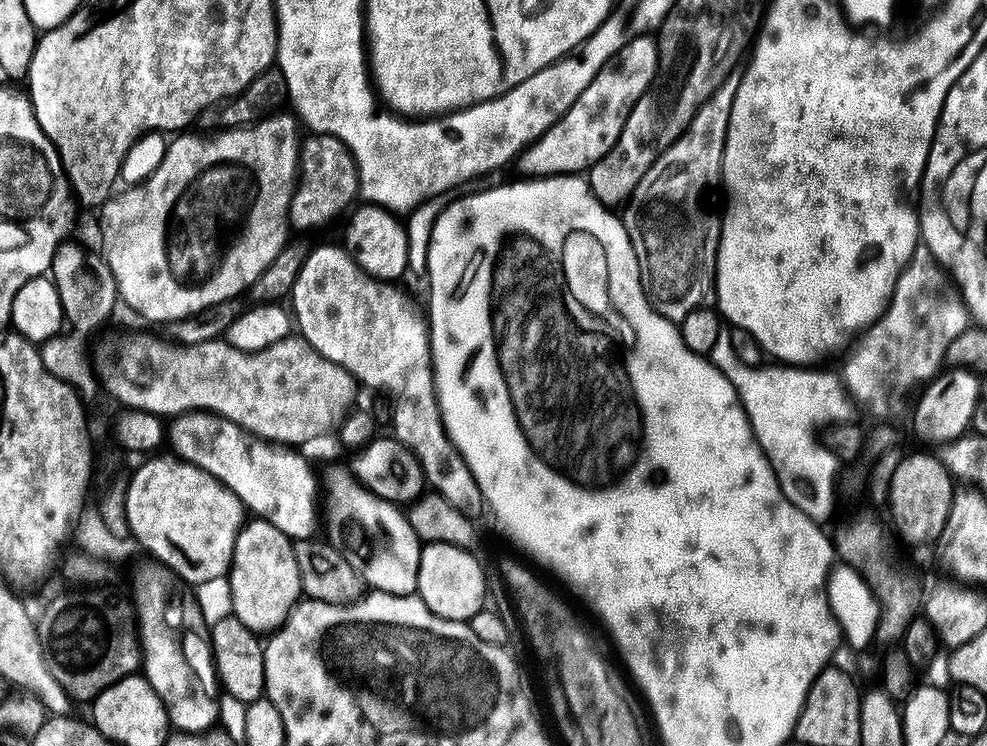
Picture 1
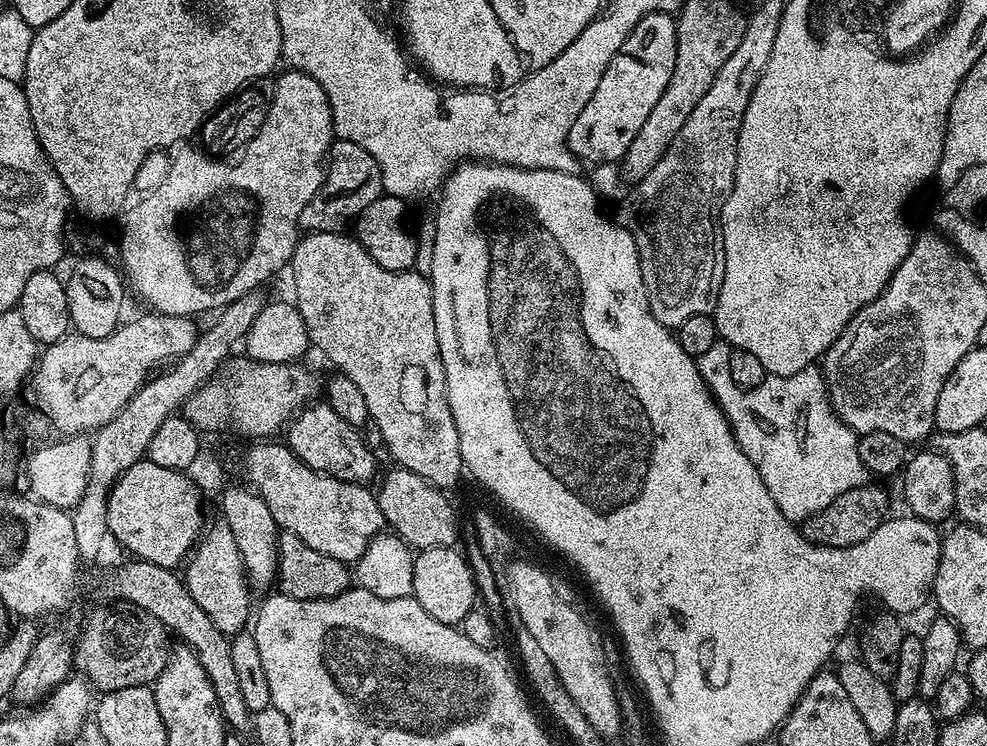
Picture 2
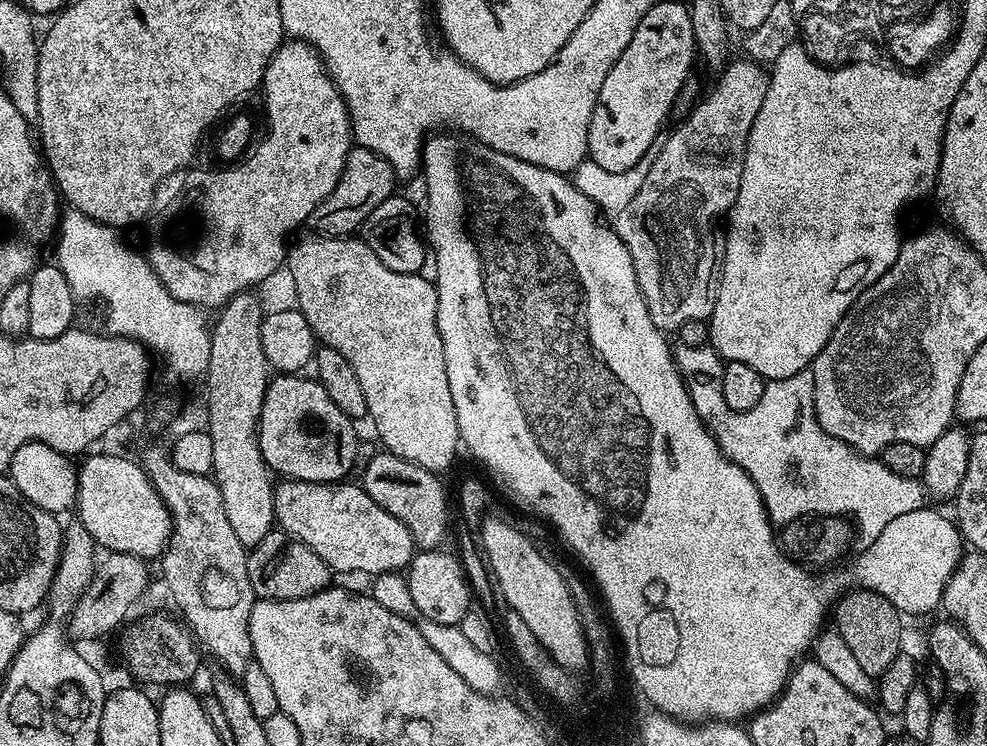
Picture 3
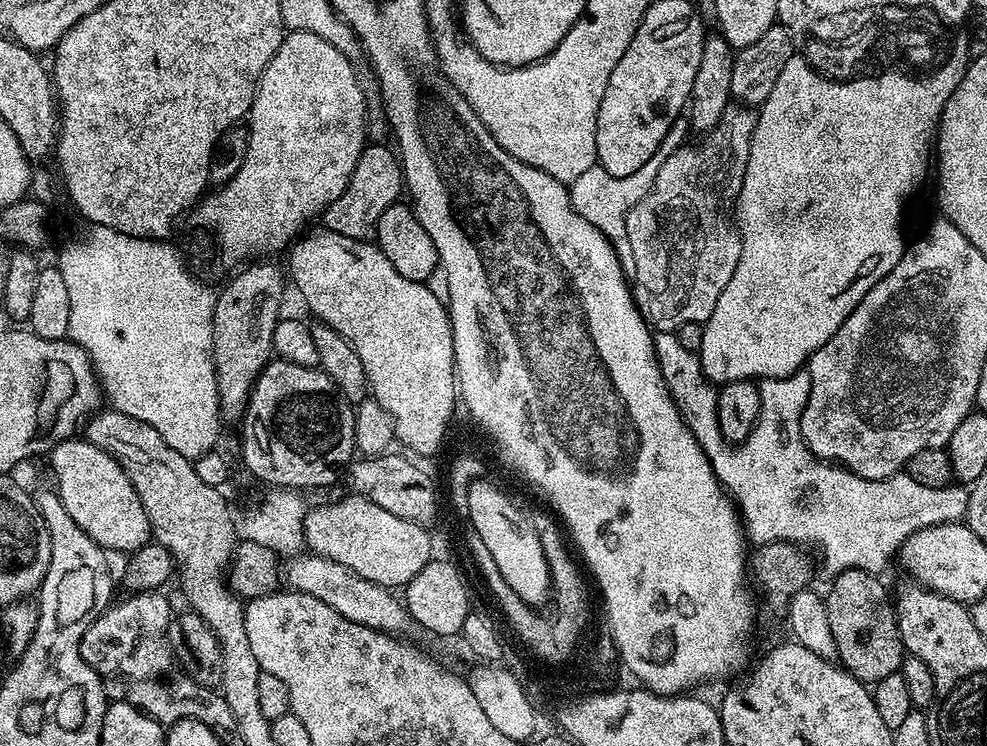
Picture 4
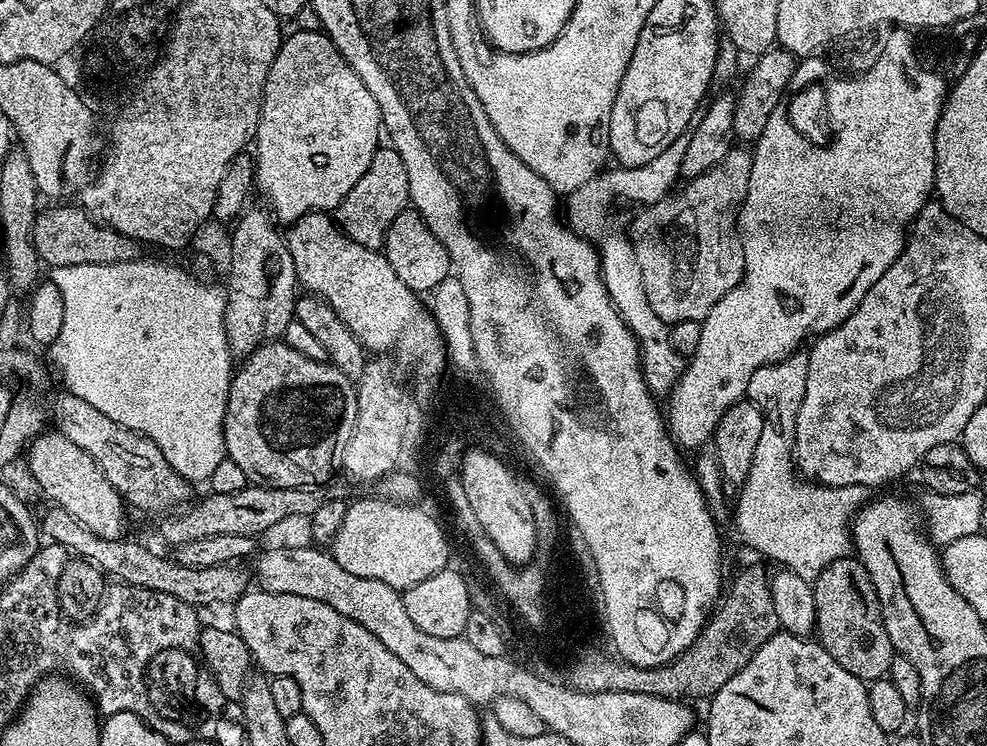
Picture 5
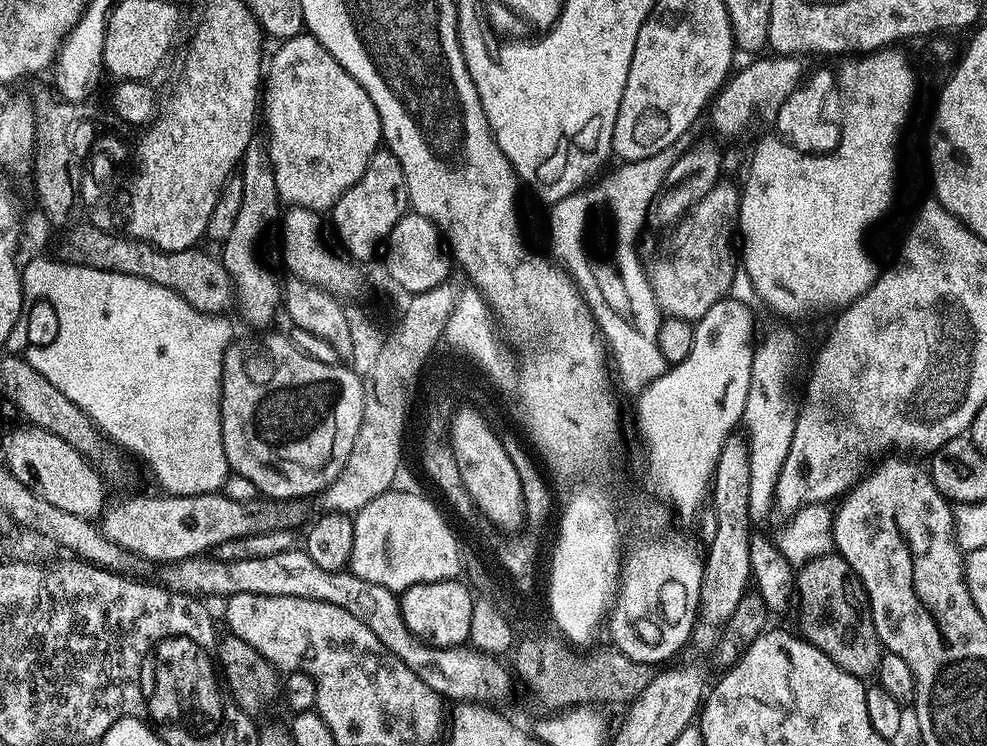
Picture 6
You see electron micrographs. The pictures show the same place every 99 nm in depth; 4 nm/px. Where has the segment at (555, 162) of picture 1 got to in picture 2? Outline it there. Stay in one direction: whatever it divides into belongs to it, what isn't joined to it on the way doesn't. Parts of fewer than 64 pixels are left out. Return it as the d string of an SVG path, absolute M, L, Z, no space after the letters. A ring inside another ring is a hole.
M667 12L646 14L646 18L630 30L630 38L622 42L622 52L606 66L606 74L602 74L594 98L586 102L582 114L578 114L574 126L570 126L567 148L581 161L623 161L626 150L630 150L630 142L638 138L646 118L650 118L650 110L654 110L658 98L662 98L662 90L666 90L670 74L674 74L675 61L675 19Z

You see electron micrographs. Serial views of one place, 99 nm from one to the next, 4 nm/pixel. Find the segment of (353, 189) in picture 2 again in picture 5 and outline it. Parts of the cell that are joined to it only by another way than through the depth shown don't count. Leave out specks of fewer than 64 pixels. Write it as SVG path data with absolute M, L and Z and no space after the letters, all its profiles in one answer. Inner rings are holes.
M391 146L377 148L374 158L366 166L366 172L354 182L354 190L346 194L346 198L334 210L334 219L354 242L367 248L383 249L384 239L390 228L390 222L400 212L409 207L408 179L406 166L402 166L402 158Z

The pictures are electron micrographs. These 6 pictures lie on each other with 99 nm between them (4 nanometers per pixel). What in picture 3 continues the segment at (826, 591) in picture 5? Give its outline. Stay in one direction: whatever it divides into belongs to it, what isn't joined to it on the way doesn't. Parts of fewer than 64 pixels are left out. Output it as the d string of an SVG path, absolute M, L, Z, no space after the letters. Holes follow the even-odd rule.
M853 588L845 591L835 601L834 616L836 612L836 624L834 631L850 646L855 660L873 678L878 678L894 662L894 658L901 655L900 648L900 620L902 614L882 594L871 592L865 588Z

